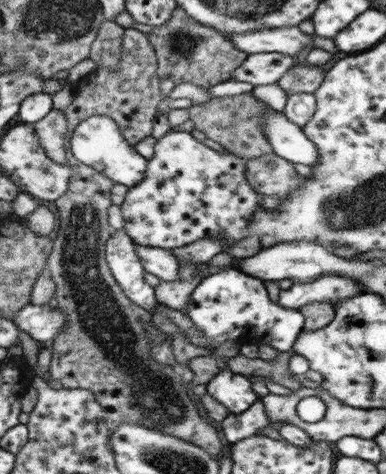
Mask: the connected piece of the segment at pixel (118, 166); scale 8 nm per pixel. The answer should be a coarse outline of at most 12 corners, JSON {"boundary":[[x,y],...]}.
{"boundary":[[105,115],[82,120],[67,139],[81,164],[131,188],[148,160]]}

